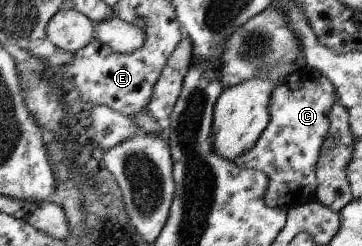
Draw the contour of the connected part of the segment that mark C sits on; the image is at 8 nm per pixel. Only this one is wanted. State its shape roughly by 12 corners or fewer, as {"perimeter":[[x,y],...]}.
{"perimeter":[[306,66],[277,84],[272,120],[233,162],[269,178],[265,202],[315,200],[339,92]]}

